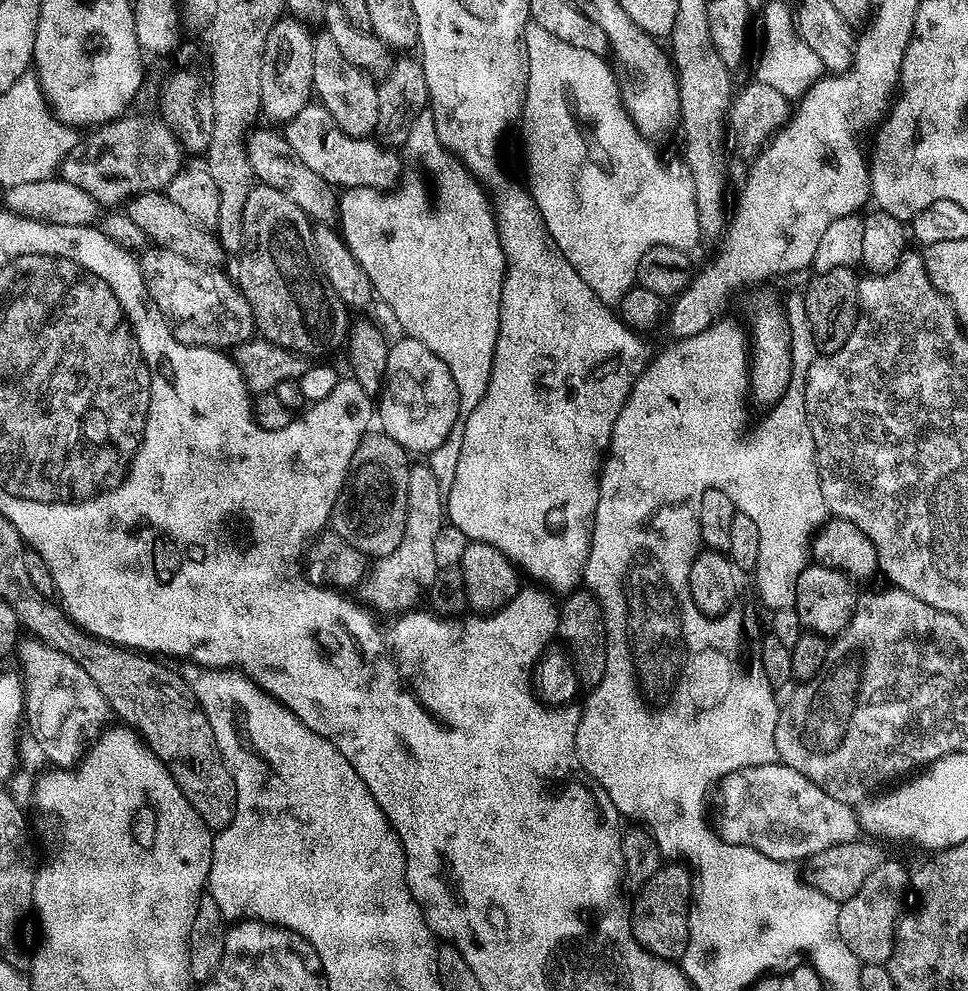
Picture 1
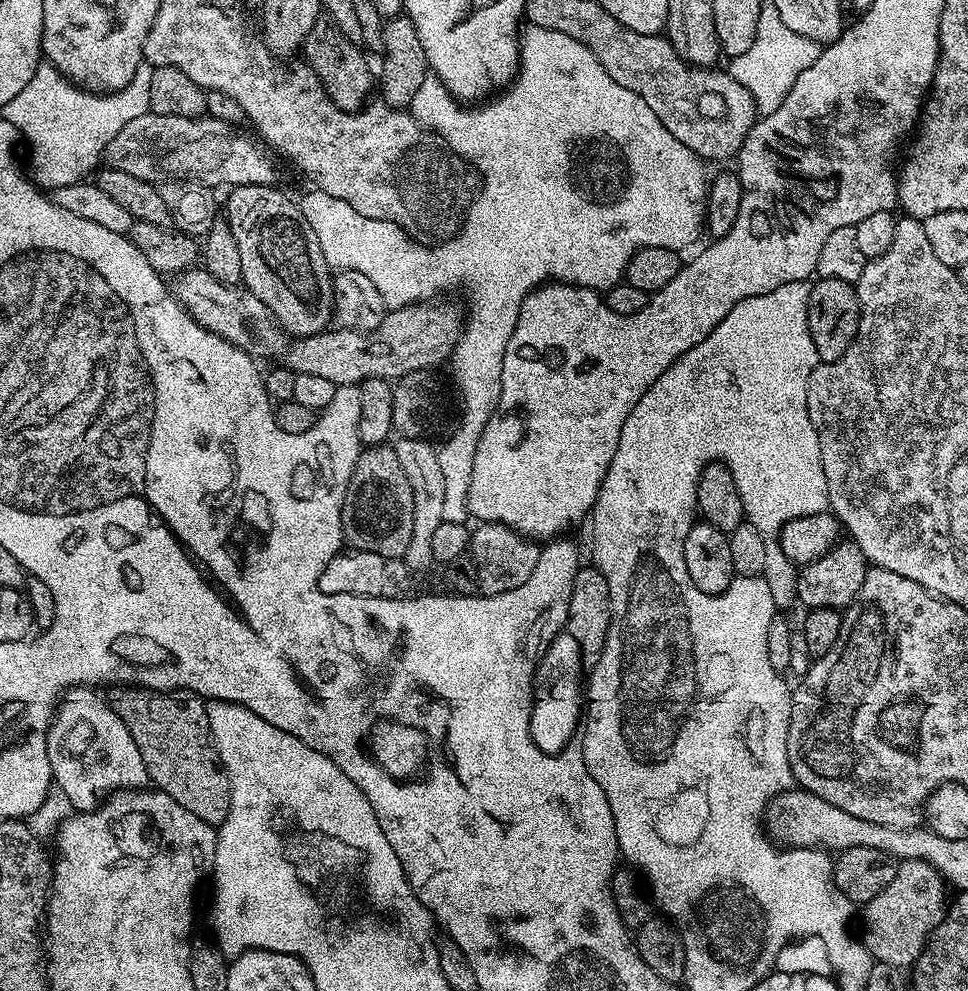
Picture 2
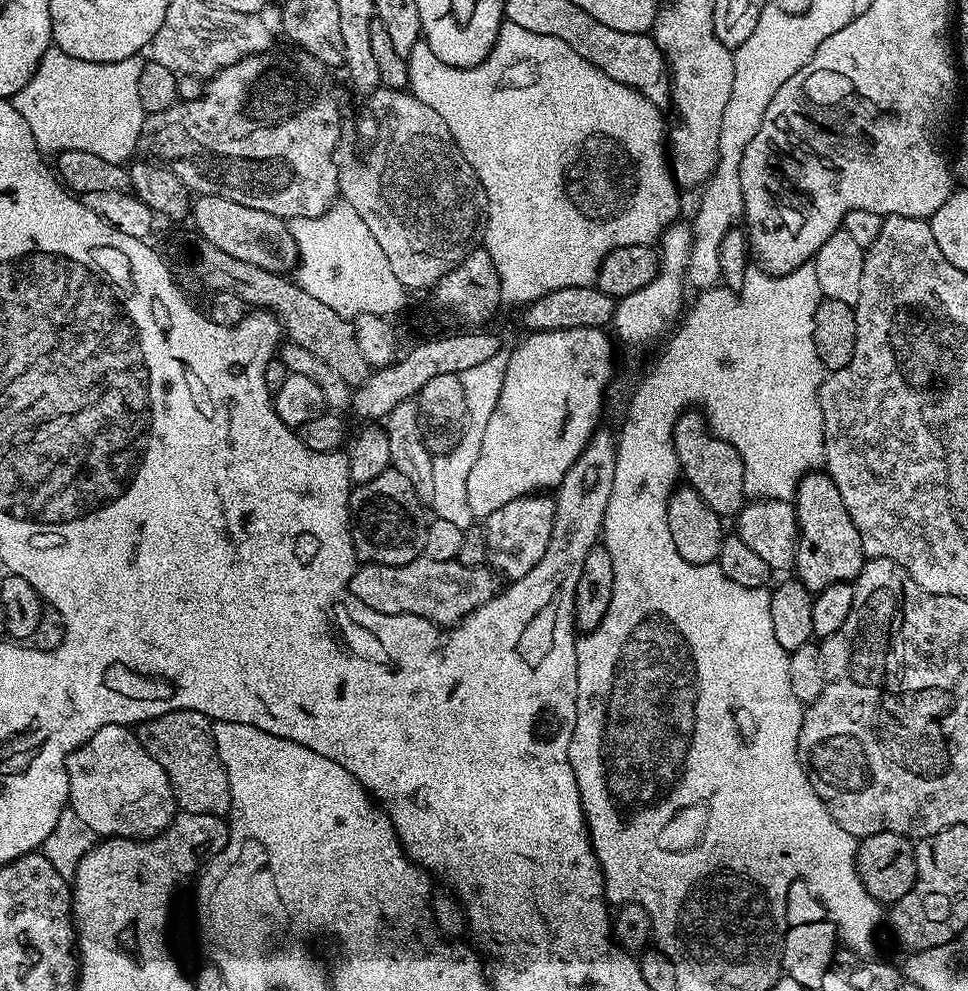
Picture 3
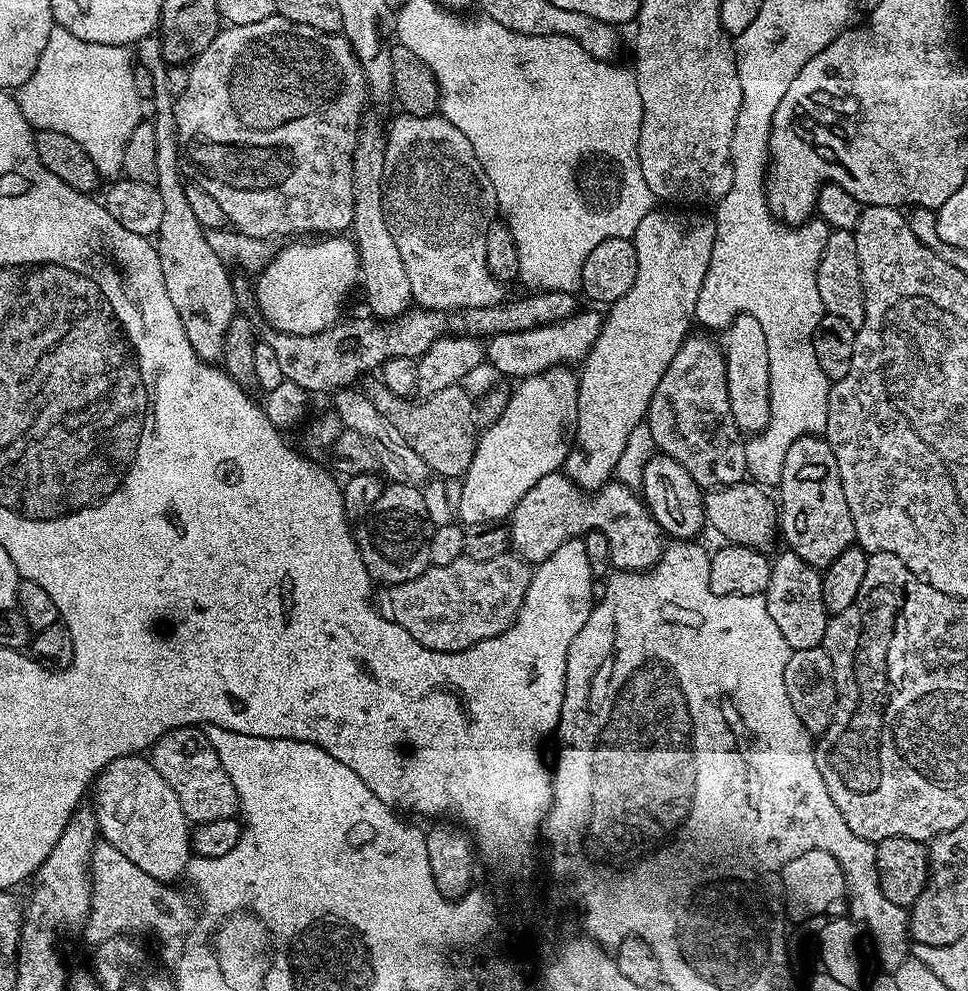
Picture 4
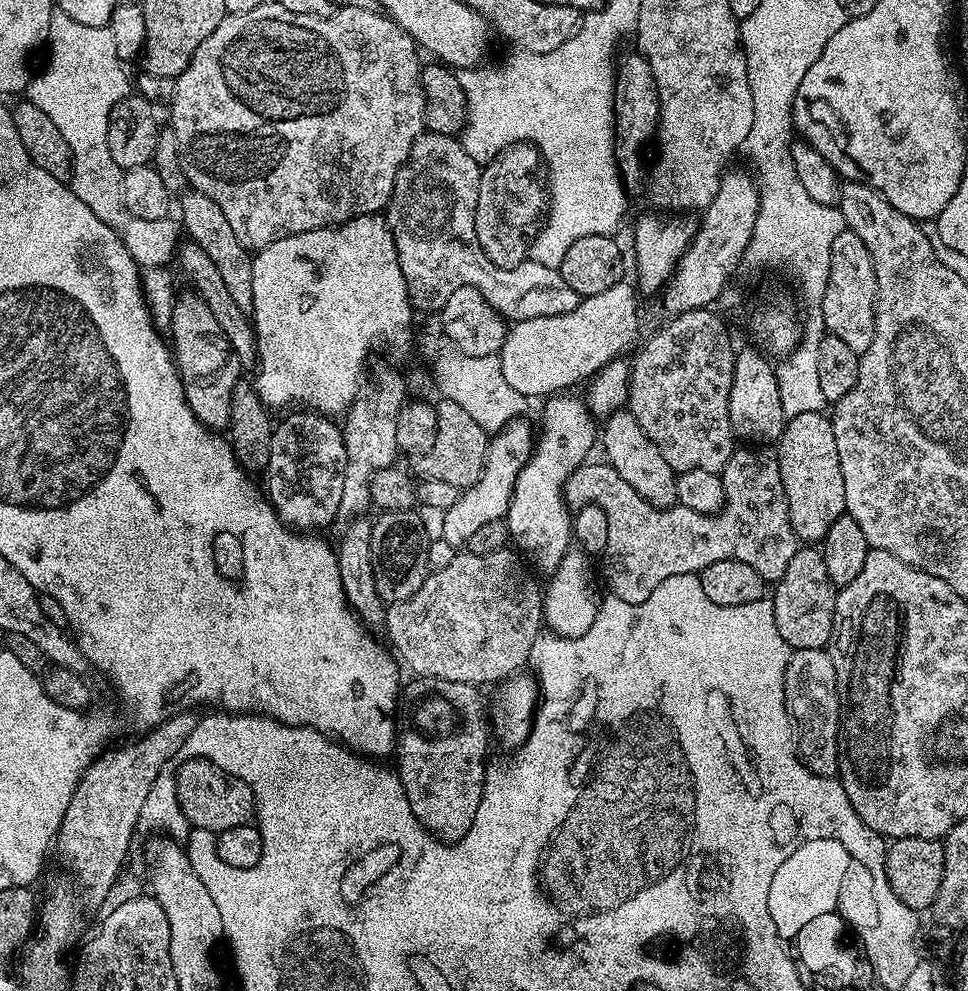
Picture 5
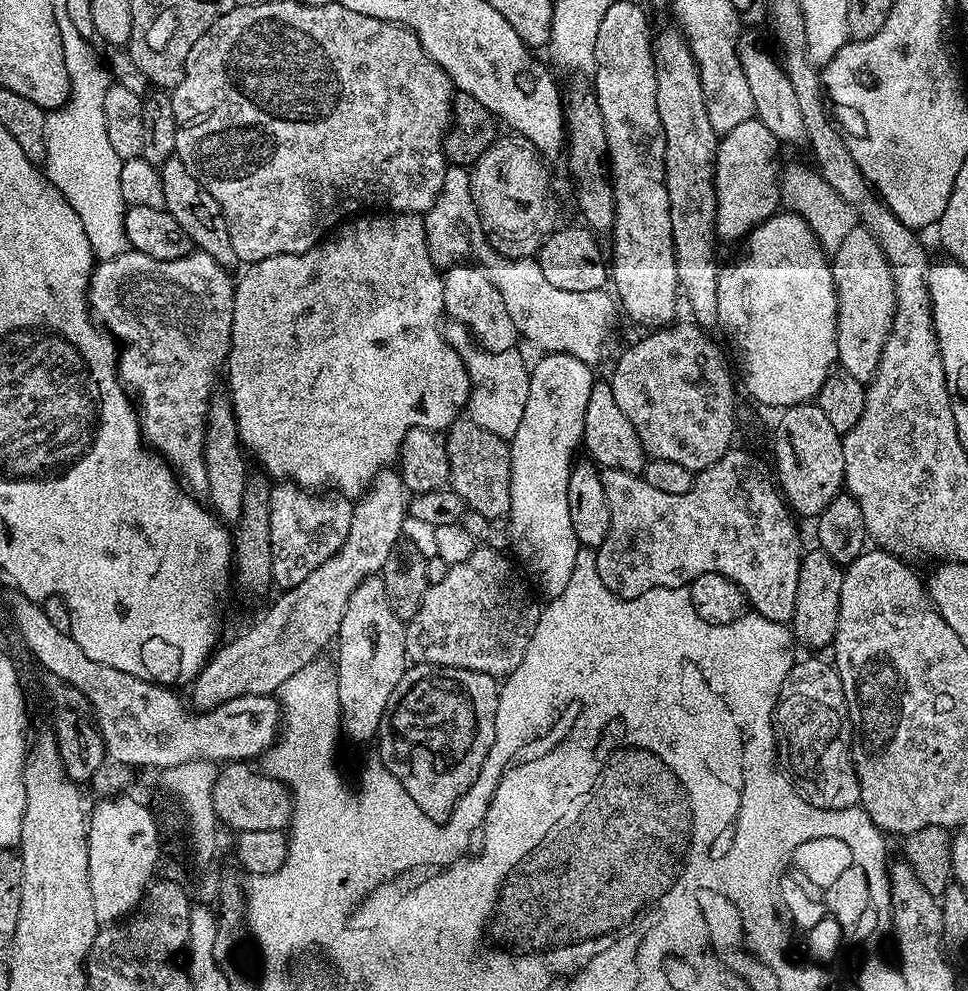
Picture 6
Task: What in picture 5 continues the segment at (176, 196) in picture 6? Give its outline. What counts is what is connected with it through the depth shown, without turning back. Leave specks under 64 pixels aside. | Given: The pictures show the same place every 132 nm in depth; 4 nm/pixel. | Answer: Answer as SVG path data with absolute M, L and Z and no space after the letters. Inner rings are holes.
M195 190L185 191L179 200L181 212L179 215L182 217L183 229L186 231L187 237L193 243L202 246L202 250L206 250L206 255L213 260L218 274L222 274L222 283L230 289L234 302L238 302L238 306L242 306L245 310L251 309L252 294L250 290L254 279L253 253L241 242L238 234L234 234L230 221L226 219L226 214L222 214L218 202L206 198L206 194Z

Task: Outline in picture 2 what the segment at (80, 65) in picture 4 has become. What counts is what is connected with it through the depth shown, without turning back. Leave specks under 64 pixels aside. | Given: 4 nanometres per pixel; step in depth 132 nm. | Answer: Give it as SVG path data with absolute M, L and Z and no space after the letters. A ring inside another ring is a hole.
M141 62L126 87L105 94L100 90L85 90L72 83L53 64L37 64L30 82L26 82L25 88L10 98L2 109L6 122L16 128L23 143L25 140L32 151L32 183L44 190L81 183L87 177L84 175L101 163L100 155L111 149L122 126L149 112L152 69L153 65Z

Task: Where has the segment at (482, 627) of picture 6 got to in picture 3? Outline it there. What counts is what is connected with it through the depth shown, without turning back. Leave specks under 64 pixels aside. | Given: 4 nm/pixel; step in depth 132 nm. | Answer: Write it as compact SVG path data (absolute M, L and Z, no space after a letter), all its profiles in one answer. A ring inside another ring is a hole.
M423 555L414 562L402 566L361 563L357 567L355 574L350 578L348 589L350 594L354 594L354 598L358 598L358 602L370 606L370 610L378 610L382 614L421 616L435 624L451 626L459 624L474 610L478 610L478 606L490 602L490 598L496 596L498 591L496 580L498 581L497 573L491 567L471 568L470 566L462 566L456 559L435 561L433 558Z

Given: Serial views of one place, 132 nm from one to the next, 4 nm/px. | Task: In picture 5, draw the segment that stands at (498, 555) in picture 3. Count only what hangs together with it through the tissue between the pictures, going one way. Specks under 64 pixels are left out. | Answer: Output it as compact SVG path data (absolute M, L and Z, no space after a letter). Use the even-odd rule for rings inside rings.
M740 446L733 451L722 473L724 506L714 516L698 514L694 510L679 506L655 508L611 464L580 464L564 487L564 500L572 510L585 508L588 504L598 506L610 522L608 548L602 554L602 580L603 583L604 580L608 583L607 591L627 604L640 604L650 598L653 590L662 586L666 578L674 578L674 574L699 574L706 566L714 566L714 562L723 560L746 562L746 566L754 566L754 570L758 570L758 574L766 582L780 580L782 574L786 574L786 566L790 566L790 558L794 558L798 541L794 526L790 522L790 506L786 502L786 490L782 486L780 461L773 453L771 456L768 452L770 451L756 446Z

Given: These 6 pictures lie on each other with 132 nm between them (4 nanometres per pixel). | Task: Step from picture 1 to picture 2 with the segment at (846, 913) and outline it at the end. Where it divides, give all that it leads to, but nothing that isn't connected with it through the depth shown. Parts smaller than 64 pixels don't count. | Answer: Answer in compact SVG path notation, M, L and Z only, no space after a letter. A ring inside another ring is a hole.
M901 860L896 865L896 876L868 904L863 905L866 950L877 964L889 964L901 970L915 965L916 959L928 946L930 937L945 915L950 904L946 881L934 866L925 860Z

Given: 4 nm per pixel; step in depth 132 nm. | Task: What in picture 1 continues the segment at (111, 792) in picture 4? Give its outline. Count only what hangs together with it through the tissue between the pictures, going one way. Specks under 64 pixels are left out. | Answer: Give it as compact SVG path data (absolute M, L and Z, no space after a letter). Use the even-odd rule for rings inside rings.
M21 639L18 645L19 656L18 672L24 685L23 719L26 726L28 724L27 729L34 738L38 738L49 765L75 765L85 751L86 741L101 727L99 724L103 722L104 715L109 715L110 709L102 690L94 686L94 678L86 674L79 660L62 654L62 650L45 640Z

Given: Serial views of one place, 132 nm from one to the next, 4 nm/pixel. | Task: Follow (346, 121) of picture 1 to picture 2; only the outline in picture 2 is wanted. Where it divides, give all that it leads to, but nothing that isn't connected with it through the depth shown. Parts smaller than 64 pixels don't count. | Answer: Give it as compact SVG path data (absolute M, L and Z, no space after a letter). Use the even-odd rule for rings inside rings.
M321 18L304 40L302 56L308 59L305 61L323 82L329 98L347 112L361 111L369 103L372 88L374 92L374 68L372 72L363 51L365 49L357 41L346 38L346 34L328 18Z

